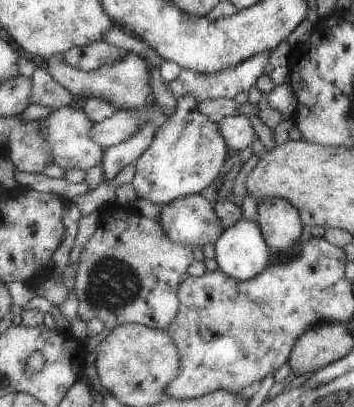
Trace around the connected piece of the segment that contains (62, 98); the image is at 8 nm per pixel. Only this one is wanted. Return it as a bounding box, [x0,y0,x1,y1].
[30,68,78,110]

